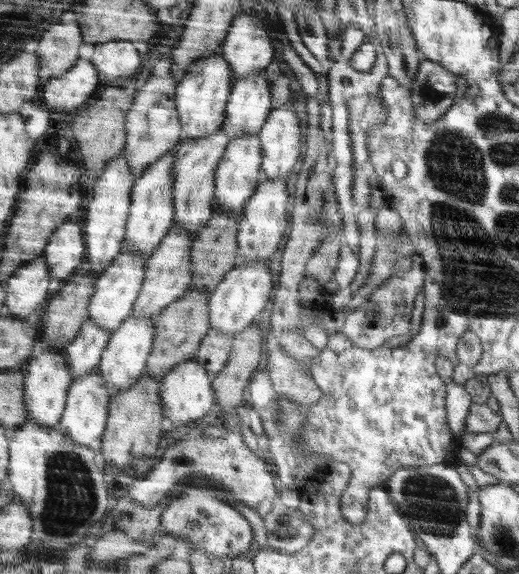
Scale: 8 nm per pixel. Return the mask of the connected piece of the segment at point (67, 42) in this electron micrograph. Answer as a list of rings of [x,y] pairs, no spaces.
[[[60,23],[50,29],[44,39],[40,41],[38,55],[42,57],[44,65],[52,67],[52,75],[64,75],[80,61],[80,51],[84,45],[84,33],[80,23]]]

